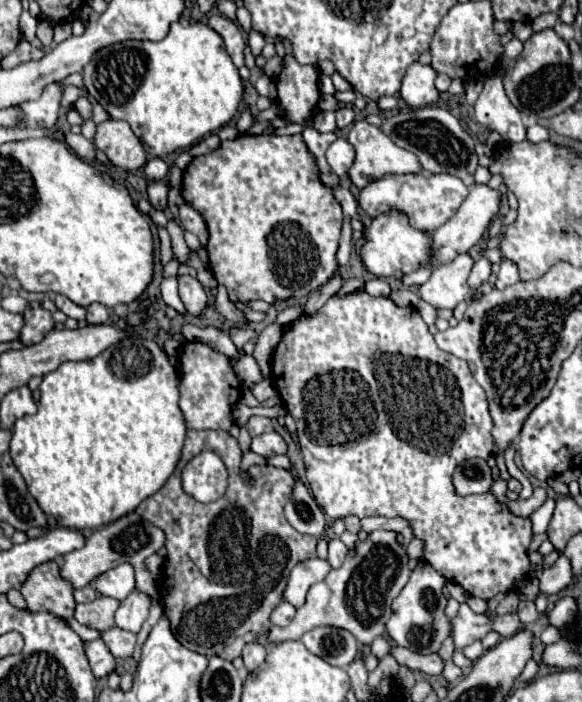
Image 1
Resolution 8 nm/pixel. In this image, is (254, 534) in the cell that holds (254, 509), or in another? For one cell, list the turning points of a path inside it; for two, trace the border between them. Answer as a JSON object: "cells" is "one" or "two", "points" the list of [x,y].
{"cells":"one","points":[[257,522]]}

